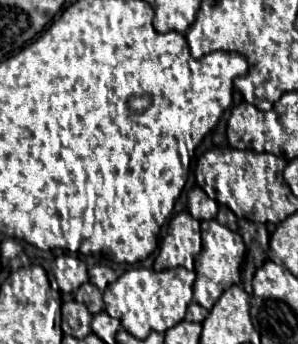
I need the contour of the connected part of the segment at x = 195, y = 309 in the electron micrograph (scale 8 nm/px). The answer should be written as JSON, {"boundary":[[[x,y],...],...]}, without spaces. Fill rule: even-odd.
{"boundary":[[[191,303],[189,309],[187,309],[187,319],[189,321],[195,321],[195,323],[201,323],[207,315],[209,315],[209,311],[203,309],[199,303]]]}

